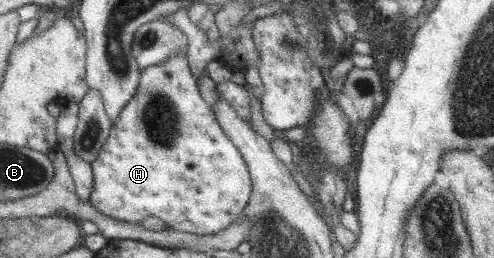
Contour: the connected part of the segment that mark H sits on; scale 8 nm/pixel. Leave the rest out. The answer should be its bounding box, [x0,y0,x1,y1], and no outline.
[88,53,251,235]

